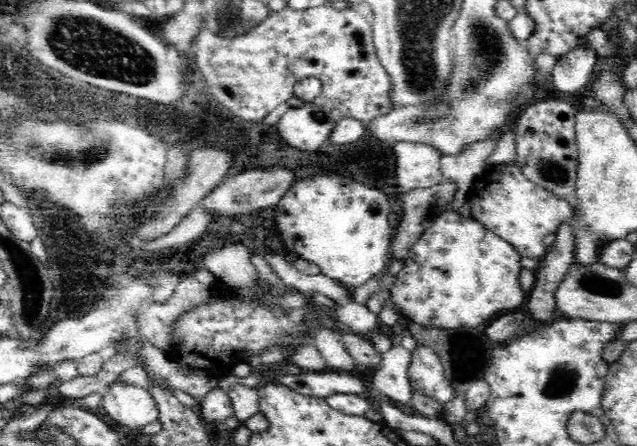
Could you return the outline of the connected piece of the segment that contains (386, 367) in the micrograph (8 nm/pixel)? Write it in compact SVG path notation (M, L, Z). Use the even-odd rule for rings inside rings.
M403 344L392 346L388 352L382 354L381 364L374 370L373 378L368 384L371 392L382 401L389 398L399 404L411 406L412 389L410 376L407 374L411 358L412 353Z

